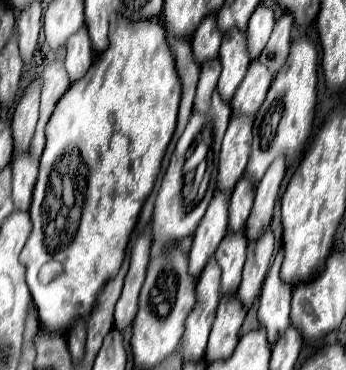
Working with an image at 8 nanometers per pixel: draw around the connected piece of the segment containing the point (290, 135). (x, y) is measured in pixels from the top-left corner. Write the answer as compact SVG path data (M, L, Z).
M302 37L302 39L298 39L298 41L292 43L288 61L282 67L282 71L278 71L278 75L274 77L272 87L270 87L268 97L266 97L266 101L282 101L282 107L284 107L282 119L280 119L278 129L276 129L276 135L274 135L274 139L270 141L270 145L266 149L254 147L254 143L252 143L252 157L248 161L246 175L254 183L258 183L258 179L262 179L264 171L270 167L270 163L278 155L286 155L288 161L294 161L302 153L302 147L306 145L308 135L312 131L312 119L314 119L316 81L318 81L316 79L316 63L318 63L318 51L316 51L316 45L310 39Z

